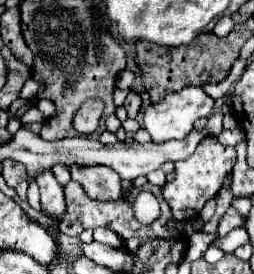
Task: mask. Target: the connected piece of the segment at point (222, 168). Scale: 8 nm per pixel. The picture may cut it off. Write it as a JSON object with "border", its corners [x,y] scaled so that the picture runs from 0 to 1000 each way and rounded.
{"border":[[[807,496],[776,547],[760,555],[760,569],[689,591],[689,657],[642,679],[642,715],[657,730],[657,745],[673,752],[681,796],[705,810],[752,810],[783,788],[783,774],[799,766],[807,737],[846,723],[878,650],[894,628],[909,628],[925,599],[925,540],[878,533],[862,511],[846,511],[846,496]]]}

